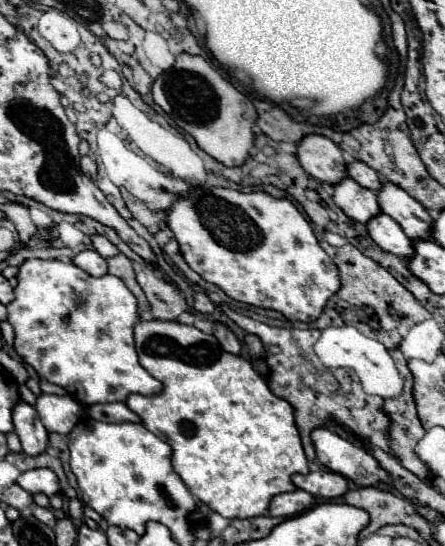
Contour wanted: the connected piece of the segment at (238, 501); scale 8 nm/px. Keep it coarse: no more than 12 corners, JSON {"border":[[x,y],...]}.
{"border":[[137,322],[163,392],[125,404],[195,498],[267,514],[309,464],[251,360]]}

